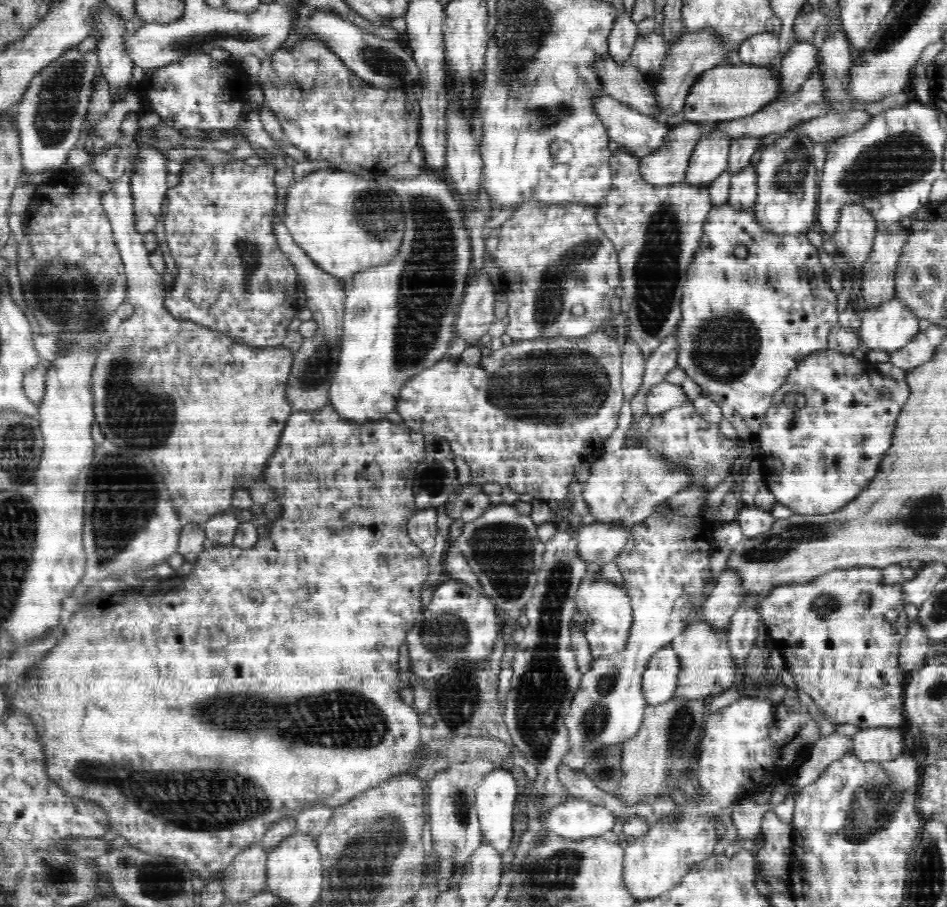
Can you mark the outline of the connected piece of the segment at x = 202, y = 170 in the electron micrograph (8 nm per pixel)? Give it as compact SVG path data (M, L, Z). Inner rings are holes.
M188 156L187 160L184 162L178 162L178 180L174 180L174 184L170 184L170 188L168 188L166 192L166 204L168 205L167 213L165 215L165 229L166 229L166 244L168 244L168 248L170 249L170 254L172 258L174 258L174 268L178 268L178 272L174 272L174 280L170 280L170 288L165 287L165 308L168 313L174 315L175 319L178 319L179 322L192 322L200 327L206 327L209 330L212 330L219 334L227 335L227 338L234 339L235 343L246 345L247 347L280 347L282 346L282 342L284 342L284 338L288 332L288 326L290 326L290 322L297 316L300 308L297 308L298 304L301 302L301 296L299 294L298 282L297 282L297 269L289 260L289 257L284 255L284 252L280 245L277 244L276 236L274 235L274 229L272 220L275 219L275 206L277 202L276 196L276 187L274 183L276 170L274 166L266 165L259 160L255 159L239 159L238 156L222 156L222 160L210 160L210 164L208 162L202 160L202 158L194 158L194 156Z

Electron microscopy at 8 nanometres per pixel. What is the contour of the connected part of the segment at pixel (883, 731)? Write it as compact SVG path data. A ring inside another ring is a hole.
M900 728L860 729L853 737L852 751L858 759L867 763L886 763L903 753Z

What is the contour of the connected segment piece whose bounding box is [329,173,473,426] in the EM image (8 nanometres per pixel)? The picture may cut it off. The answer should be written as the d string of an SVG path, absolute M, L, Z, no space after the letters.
M420 174L413 178L405 180L392 180L383 178L382 182L385 186L398 194L402 201L402 210L405 212L406 224L406 244L402 244L402 252L398 252L398 260L394 260L394 264L388 266L372 267L366 271L357 272L356 275L343 280L345 287L345 305L344 305L344 321L342 332L341 354L339 356L338 368L334 378L330 381L330 404L334 410L338 412L339 418L344 418L349 422L358 423L358 426L364 423L376 422L388 412L396 410L397 400L400 399L400 392L404 388L406 382L414 378L419 372L433 367L434 364L442 359L448 358L450 348L450 340L454 338L455 322L460 306L462 305L464 295L467 289L468 280L472 272L472 257L471 257L471 238L469 230L464 226L465 214L463 206L459 200L458 194L453 190L452 186L447 184L444 177L442 180L437 175Z

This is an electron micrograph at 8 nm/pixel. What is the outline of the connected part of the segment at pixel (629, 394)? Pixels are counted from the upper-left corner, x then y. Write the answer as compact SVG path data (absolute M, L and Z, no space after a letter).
M626 336L622 351L621 385L624 398L631 402L631 398L641 389L646 359L643 358L642 351Z

